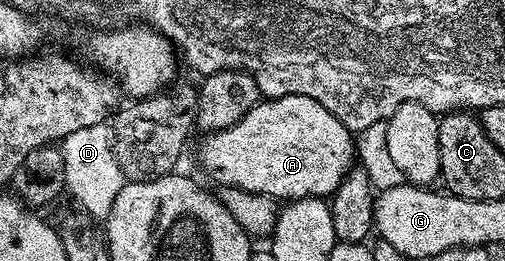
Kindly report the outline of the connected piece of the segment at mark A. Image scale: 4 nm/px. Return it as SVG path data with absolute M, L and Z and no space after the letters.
M308 95L263 99L256 107L249 109L235 125L218 133L211 133L205 140L198 153L198 161L218 187L263 193L275 199L286 197L287 202L308 197L329 198L336 187L340 187L356 161L354 137L350 129L344 127L344 123L340 123L340 119L332 115L332 111L320 107L316 99L308 99Z

